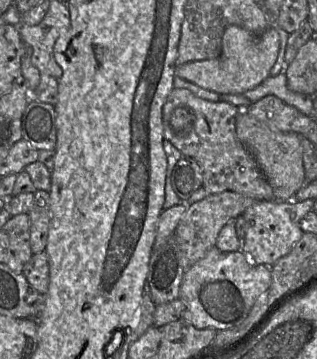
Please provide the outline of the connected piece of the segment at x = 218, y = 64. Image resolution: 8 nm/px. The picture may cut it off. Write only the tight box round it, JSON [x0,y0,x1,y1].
[175,25,280,95]

